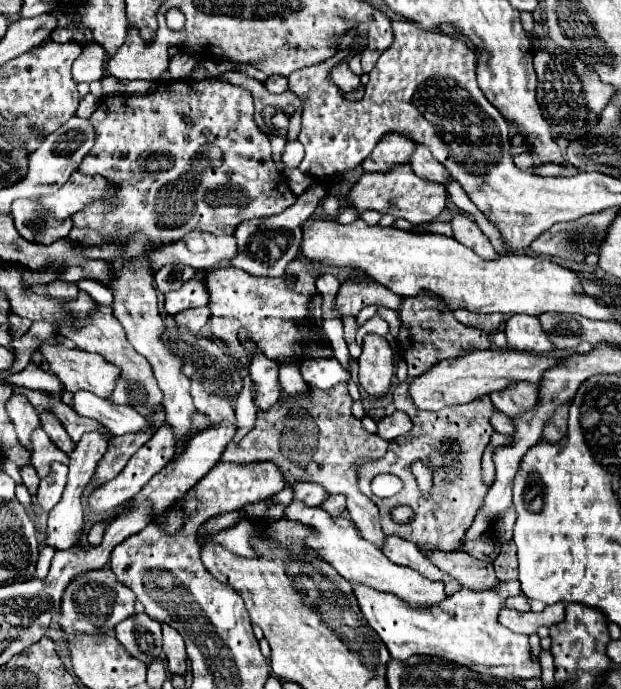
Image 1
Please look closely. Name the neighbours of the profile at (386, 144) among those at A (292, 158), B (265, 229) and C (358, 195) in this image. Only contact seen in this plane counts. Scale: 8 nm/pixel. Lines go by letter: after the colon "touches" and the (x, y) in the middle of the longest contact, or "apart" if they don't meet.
A: apart
B: apart
C: touches (386, 170)

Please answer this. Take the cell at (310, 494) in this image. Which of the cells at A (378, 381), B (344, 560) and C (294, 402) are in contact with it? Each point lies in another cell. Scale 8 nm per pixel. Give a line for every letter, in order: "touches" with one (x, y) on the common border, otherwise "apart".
A: apart
B: touches (305, 504)
C: touches (313, 483)

